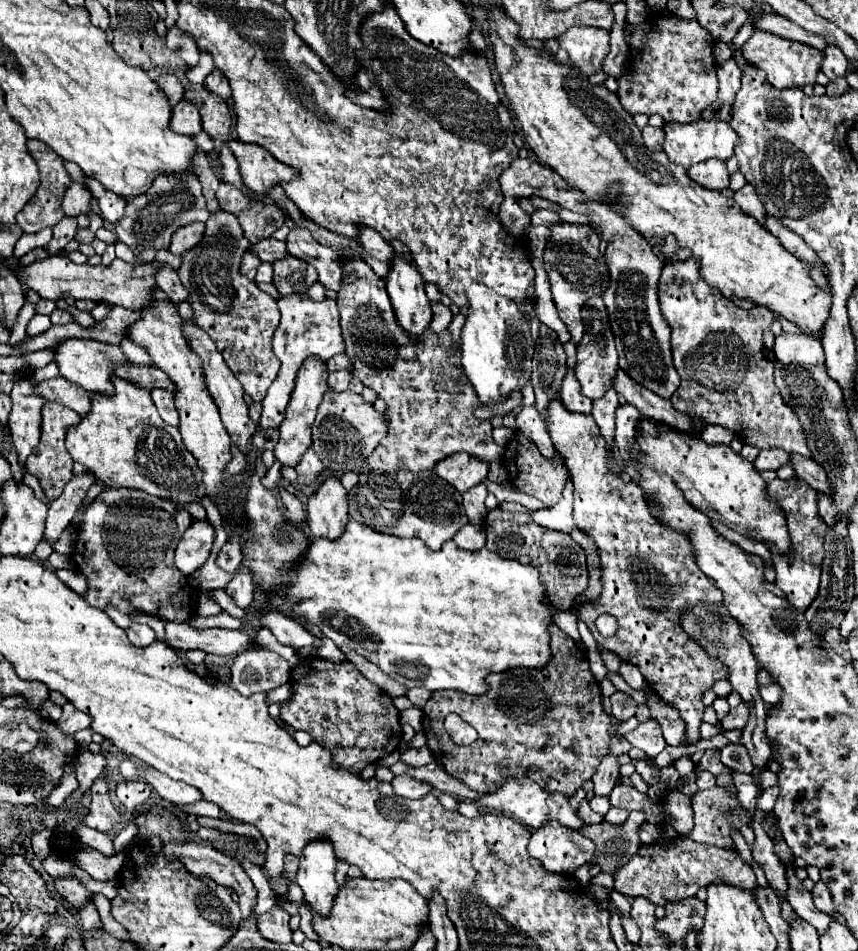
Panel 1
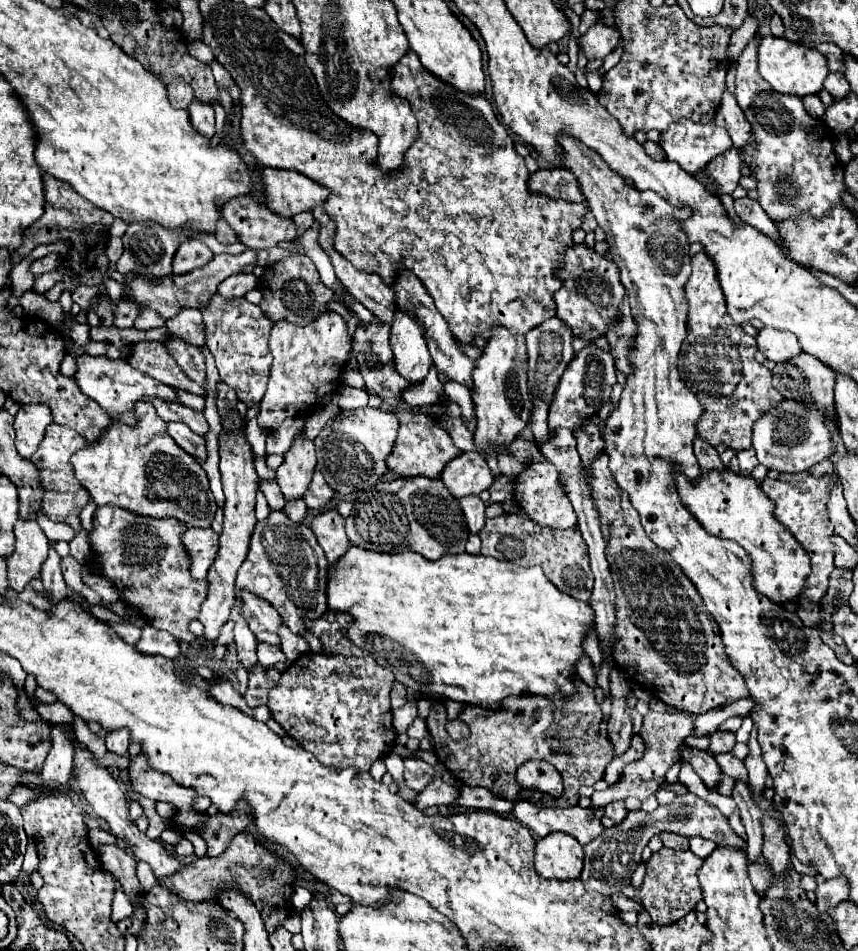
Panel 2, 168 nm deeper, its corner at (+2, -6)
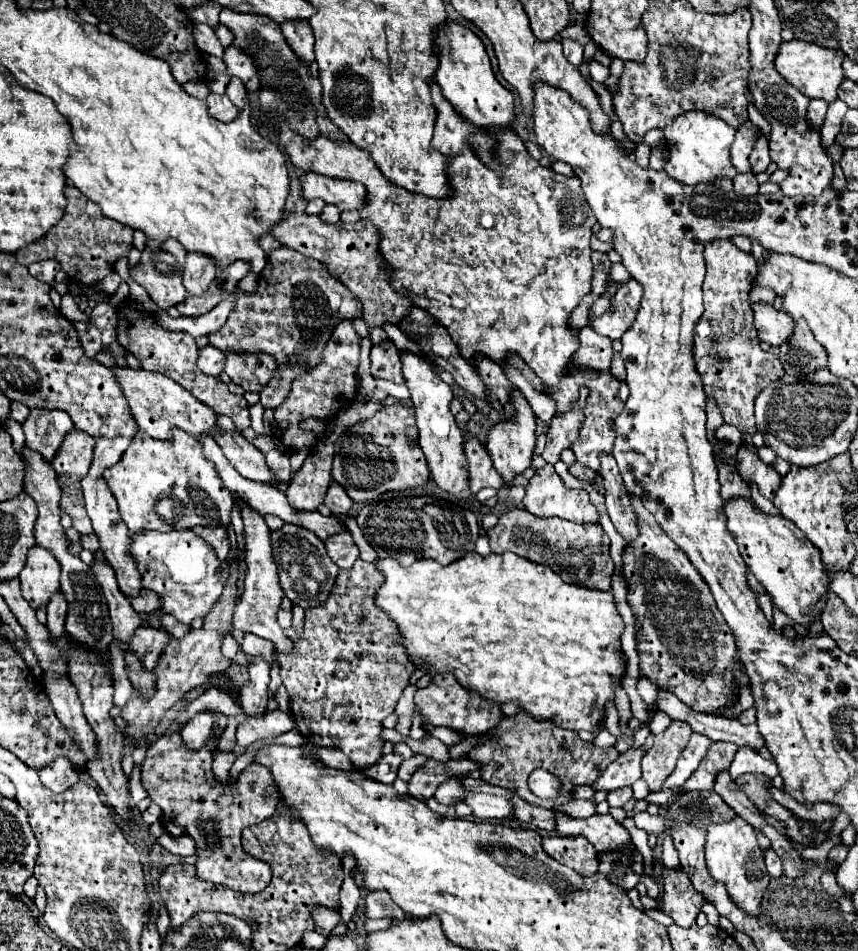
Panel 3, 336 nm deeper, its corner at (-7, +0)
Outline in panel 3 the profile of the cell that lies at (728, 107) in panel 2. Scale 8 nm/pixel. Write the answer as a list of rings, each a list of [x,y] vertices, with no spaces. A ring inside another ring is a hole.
[[[762,131],[756,133],[756,141],[754,141],[754,149],[750,153],[750,163],[752,163],[752,171],[754,173],[762,173],[768,165],[770,165],[770,155],[768,155],[768,139],[764,137]]]

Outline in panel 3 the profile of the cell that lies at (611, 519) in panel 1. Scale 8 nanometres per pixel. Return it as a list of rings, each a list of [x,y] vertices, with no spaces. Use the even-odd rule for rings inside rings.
[[[628,493],[628,499],[636,515],[638,537],[626,543],[622,569],[628,581],[628,605],[640,623],[636,635],[640,675],[674,693],[694,711],[712,713],[736,701],[740,689],[748,685],[748,675],[736,661],[732,631],[686,553],[668,539],[636,495]]]

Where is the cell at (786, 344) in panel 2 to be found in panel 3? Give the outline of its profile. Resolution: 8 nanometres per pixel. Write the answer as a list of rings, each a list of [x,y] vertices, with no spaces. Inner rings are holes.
[[[756,303],[752,309],[754,309],[754,323],[758,329],[760,341],[766,341],[768,345],[778,347],[792,337],[794,323],[790,323],[788,315],[782,315],[782,311],[766,303]]]

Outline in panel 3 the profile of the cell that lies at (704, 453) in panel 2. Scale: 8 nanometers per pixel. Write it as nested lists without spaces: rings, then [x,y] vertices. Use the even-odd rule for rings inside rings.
[[[716,461],[718,465],[718,477],[720,477],[720,495],[722,499],[732,499],[732,497],[744,497],[744,499],[750,499],[750,487],[742,481],[742,477],[738,475],[736,467],[734,465],[728,465],[728,463],[722,463],[722,461]]]

